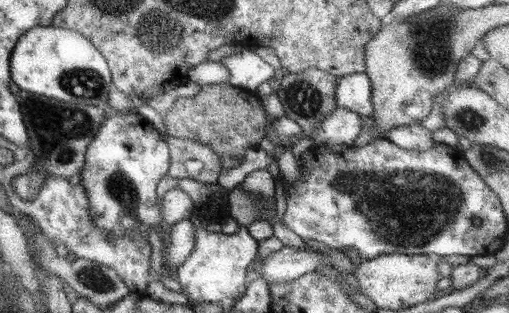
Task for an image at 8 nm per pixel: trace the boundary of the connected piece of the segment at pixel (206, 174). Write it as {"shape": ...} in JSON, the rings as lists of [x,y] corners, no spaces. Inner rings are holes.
{"shape":[[[169,134],[164,138],[169,146],[171,166],[165,177],[218,184],[219,175],[224,171],[216,154],[207,145]]]}

